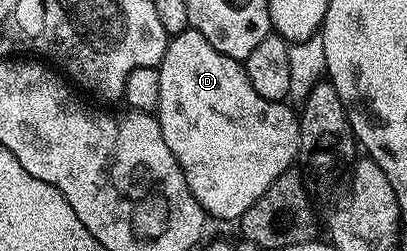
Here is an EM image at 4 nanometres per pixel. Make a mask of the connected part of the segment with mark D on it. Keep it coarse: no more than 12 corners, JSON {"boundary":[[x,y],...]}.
{"boundary":[[192,28],[156,116],[192,195],[237,222],[295,164],[298,113]]}

